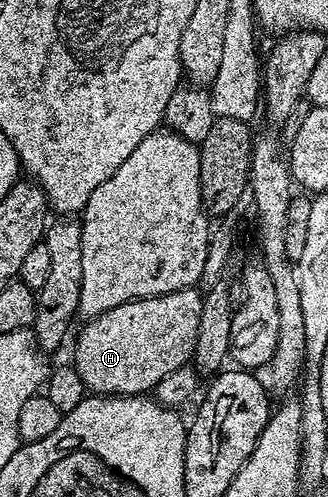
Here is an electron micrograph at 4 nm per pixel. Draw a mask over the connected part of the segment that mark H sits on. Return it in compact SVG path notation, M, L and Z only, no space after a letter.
M199 287L131 300L91 317L76 336L74 366L89 393L101 396L143 396L196 355L198 318L204 297Z

